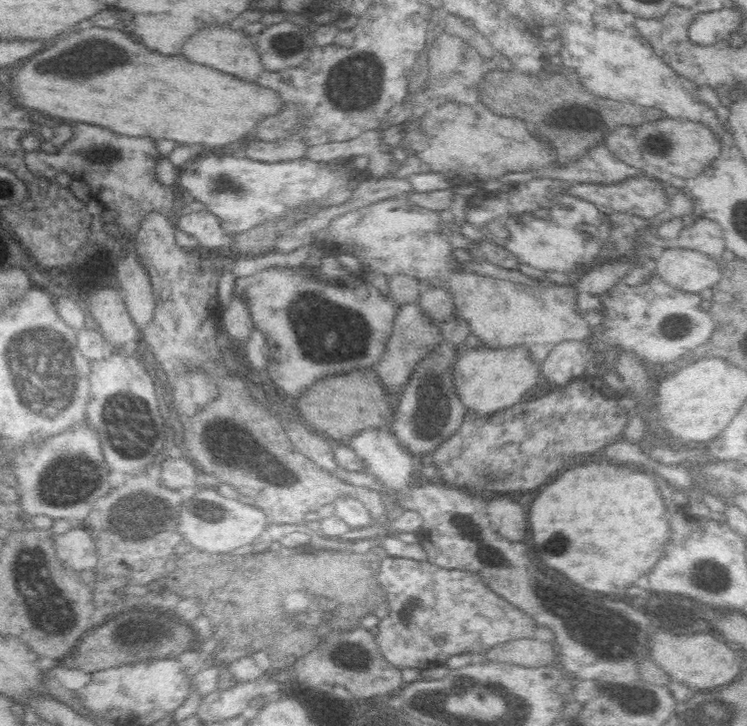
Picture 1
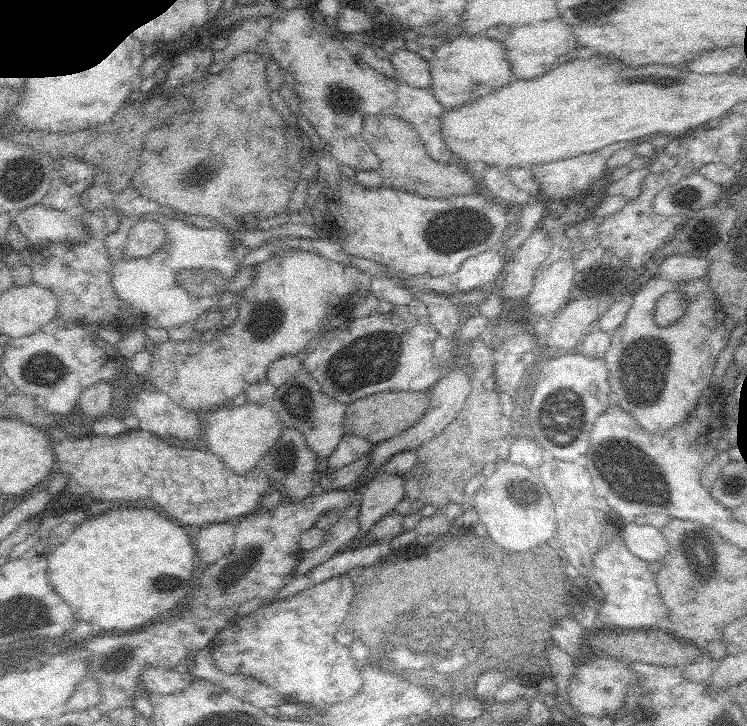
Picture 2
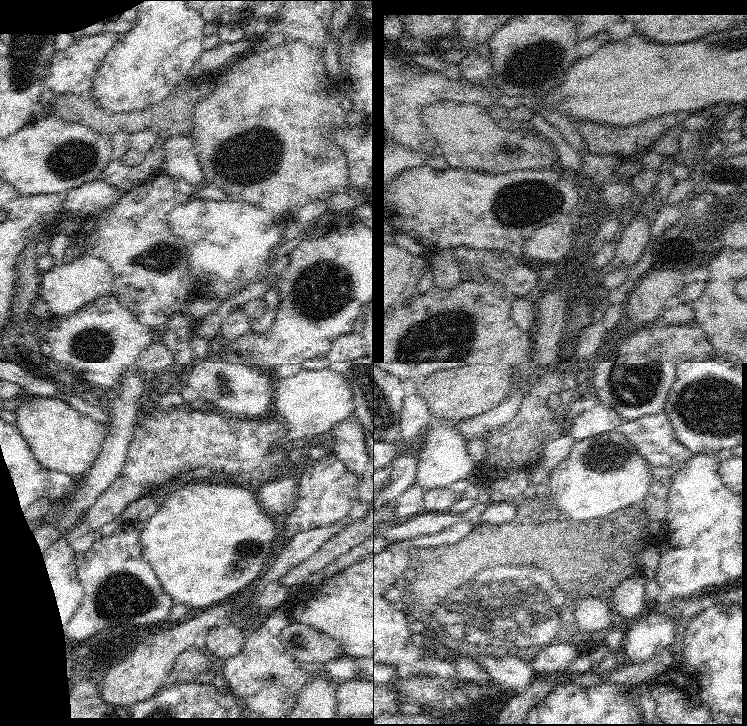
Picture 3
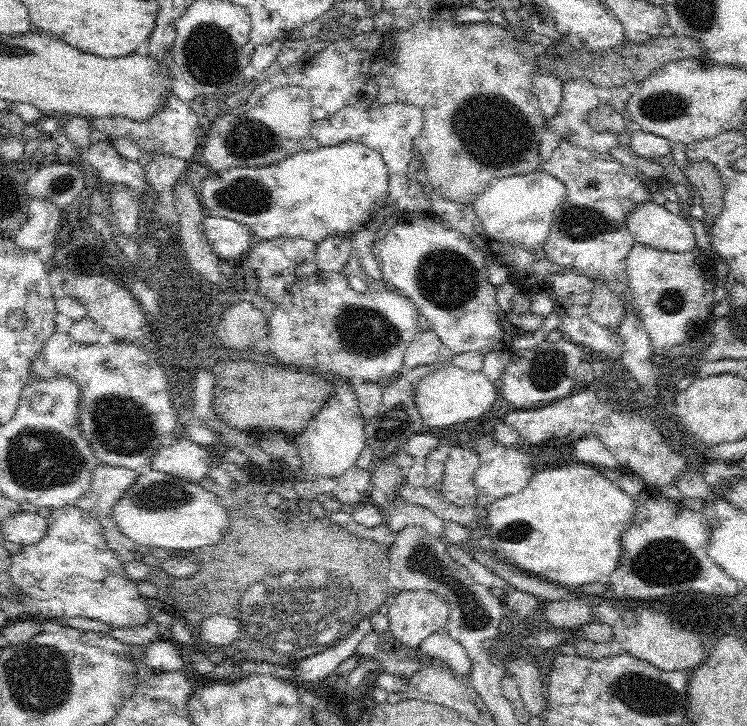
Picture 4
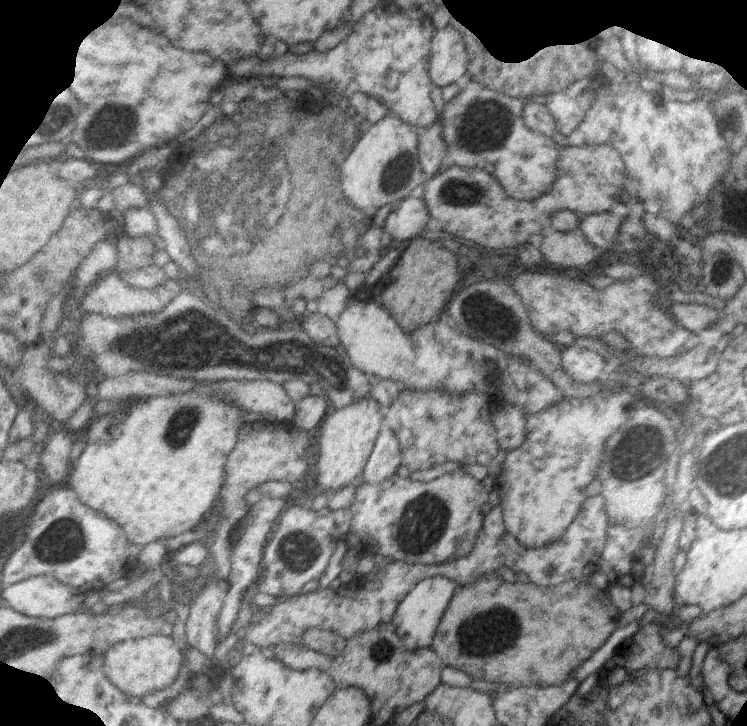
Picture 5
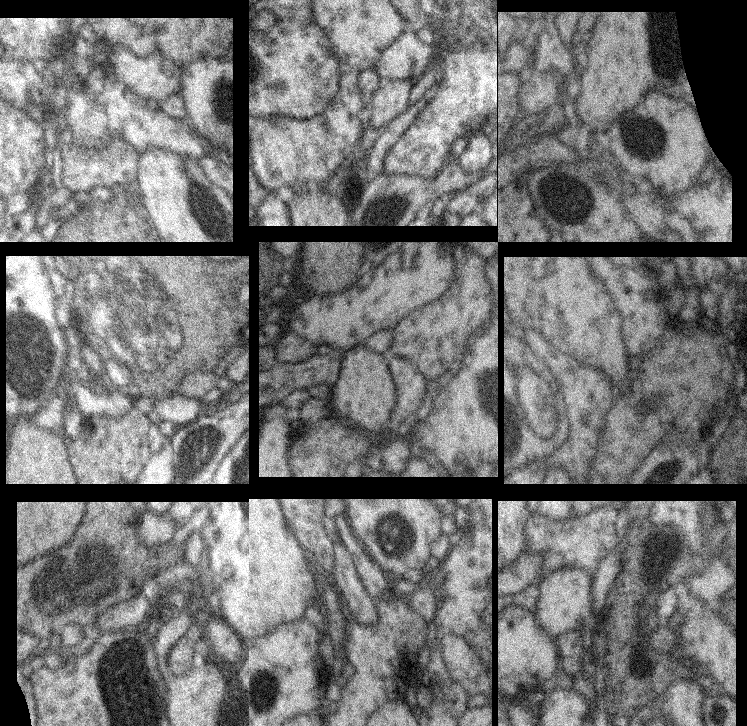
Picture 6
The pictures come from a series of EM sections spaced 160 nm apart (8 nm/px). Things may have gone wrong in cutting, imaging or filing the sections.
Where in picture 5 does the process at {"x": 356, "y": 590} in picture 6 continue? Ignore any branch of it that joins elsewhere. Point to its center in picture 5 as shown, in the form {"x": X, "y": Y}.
{"x": 202, "y": 623}

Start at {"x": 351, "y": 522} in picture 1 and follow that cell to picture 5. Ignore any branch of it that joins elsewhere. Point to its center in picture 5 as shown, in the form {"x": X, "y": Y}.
{"x": 373, "y": 342}

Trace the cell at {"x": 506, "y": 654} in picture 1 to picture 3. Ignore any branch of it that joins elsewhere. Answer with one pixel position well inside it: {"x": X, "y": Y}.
{"x": 226, "y": 643}

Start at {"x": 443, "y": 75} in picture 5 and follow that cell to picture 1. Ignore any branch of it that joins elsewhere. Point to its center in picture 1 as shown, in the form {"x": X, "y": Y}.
{"x": 75, "y": 550}

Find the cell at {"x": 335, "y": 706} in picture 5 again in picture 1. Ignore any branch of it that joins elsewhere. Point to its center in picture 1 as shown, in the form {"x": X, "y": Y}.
{"x": 684, "y": 269}

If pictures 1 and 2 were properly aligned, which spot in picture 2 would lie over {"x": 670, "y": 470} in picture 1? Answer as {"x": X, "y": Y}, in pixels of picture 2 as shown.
{"x": 42, "y": 519}

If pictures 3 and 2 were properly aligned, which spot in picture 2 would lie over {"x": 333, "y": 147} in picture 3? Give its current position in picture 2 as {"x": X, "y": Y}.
{"x": 282, "y": 164}

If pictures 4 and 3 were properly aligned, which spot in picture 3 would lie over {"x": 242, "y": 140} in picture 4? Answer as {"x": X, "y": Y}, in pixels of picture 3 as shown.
{"x": 513, "y": 148}

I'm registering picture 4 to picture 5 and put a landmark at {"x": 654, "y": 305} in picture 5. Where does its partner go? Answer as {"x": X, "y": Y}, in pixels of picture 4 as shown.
{"x": 130, "y": 220}

